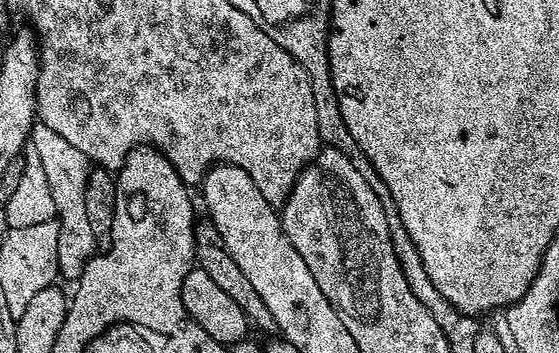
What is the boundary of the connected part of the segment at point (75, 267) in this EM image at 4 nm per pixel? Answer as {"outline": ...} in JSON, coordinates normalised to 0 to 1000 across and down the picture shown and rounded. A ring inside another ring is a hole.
{"outline":[[[66,343],[61,365],[55,368],[54,408],[59,425],[70,433],[72,453],[77,456],[81,499],[86,504],[88,533],[93,544],[95,578],[100,623],[104,632],[102,657],[102,748],[104,779],[109,796],[125,802],[125,810],[138,807],[150,754],[170,711],[168,674],[161,632],[154,612],[152,544],[159,516],[161,479],[157,482],[157,448],[122,402],[118,385],[109,374],[86,363],[75,343]]]}

